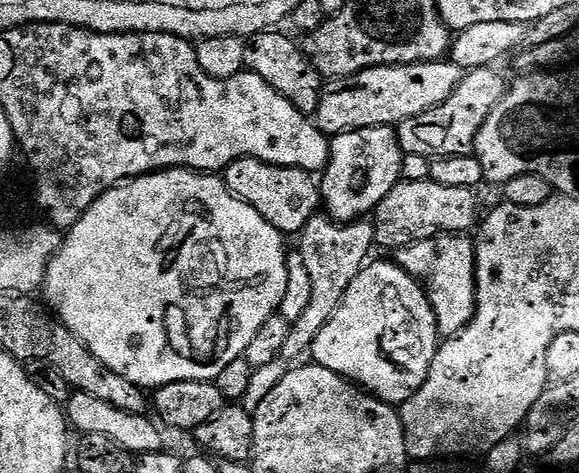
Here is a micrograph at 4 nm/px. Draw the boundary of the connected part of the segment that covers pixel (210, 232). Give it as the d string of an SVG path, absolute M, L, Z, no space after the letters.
M161 169L157 173L147 173L144 177L133 177L121 185L114 185L95 200L72 229L66 230L59 249L47 265L41 286L42 300L63 325L69 327L69 331L73 331L73 335L77 335L77 339L81 339L81 343L85 343L85 347L97 355L101 363L105 363L105 367L109 367L109 371L125 375L129 383L158 387L178 381L214 381L225 367L229 367L229 363L233 363L233 359L246 354L249 343L253 343L253 335L257 335L263 324L279 312L287 286L288 250L283 249L283 241L284 234L257 215L249 203L232 195L222 176L197 173L193 169Z

